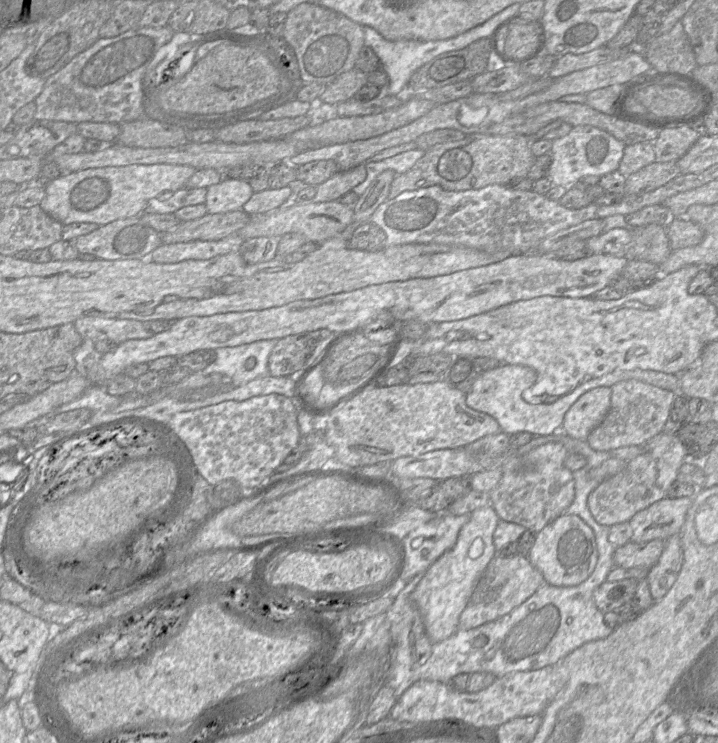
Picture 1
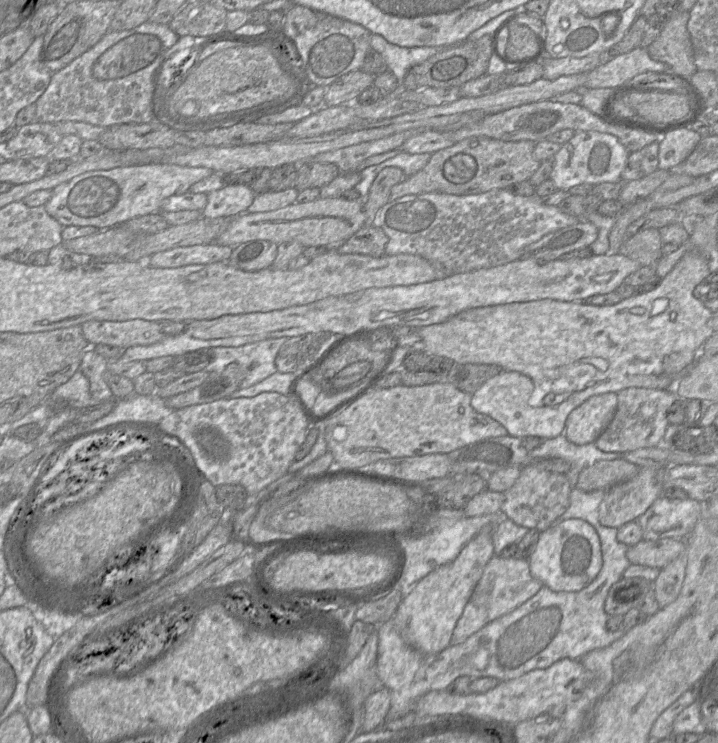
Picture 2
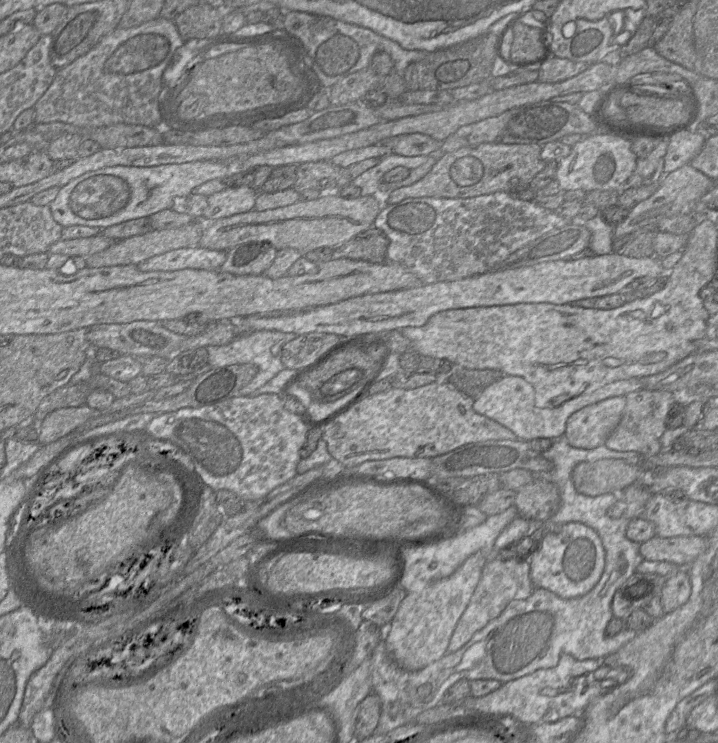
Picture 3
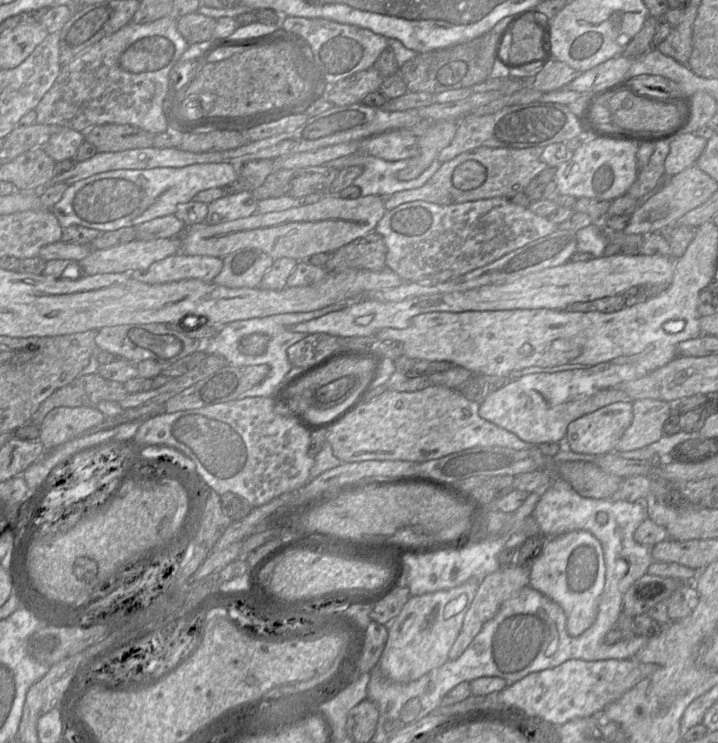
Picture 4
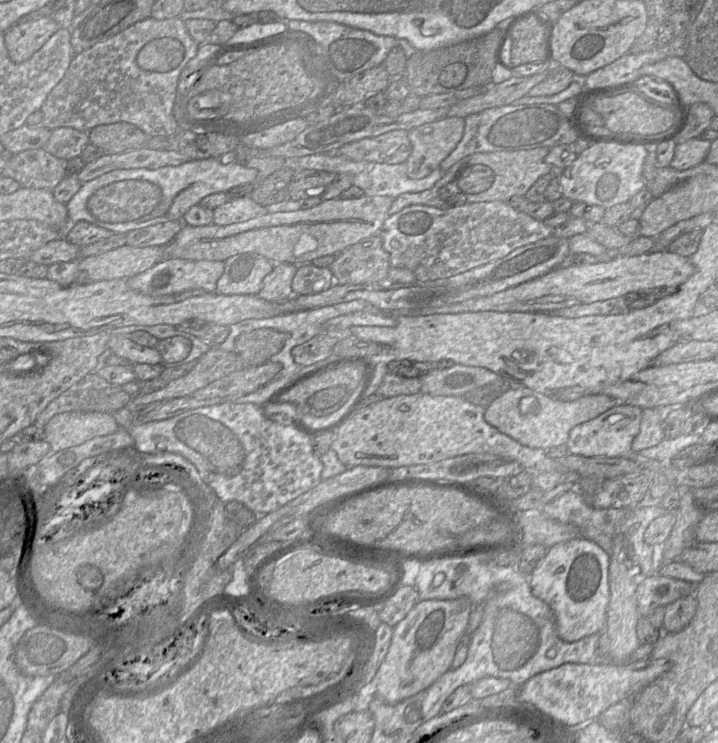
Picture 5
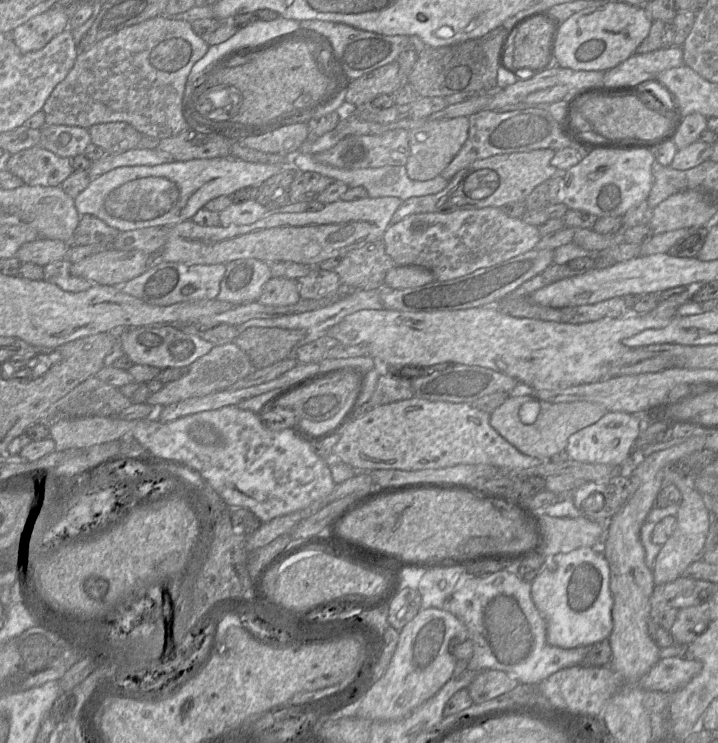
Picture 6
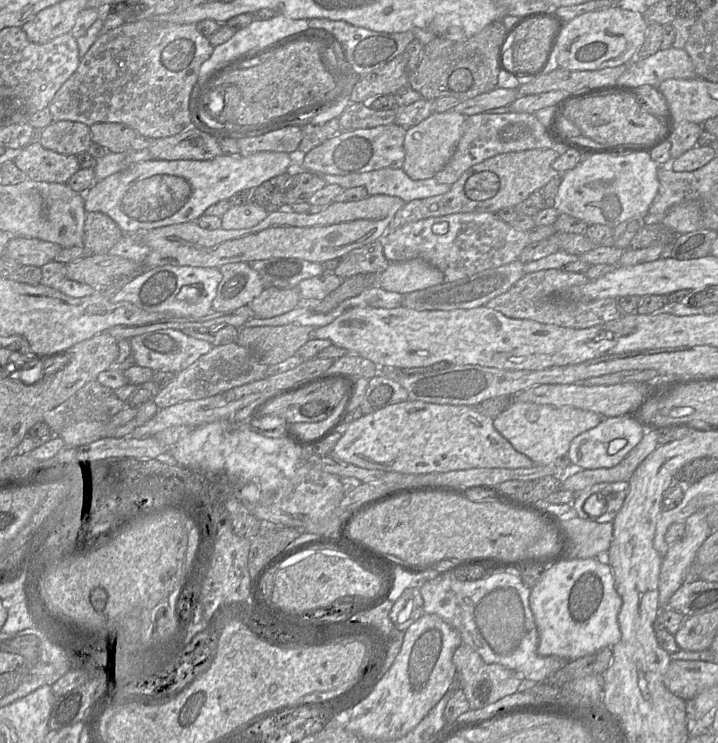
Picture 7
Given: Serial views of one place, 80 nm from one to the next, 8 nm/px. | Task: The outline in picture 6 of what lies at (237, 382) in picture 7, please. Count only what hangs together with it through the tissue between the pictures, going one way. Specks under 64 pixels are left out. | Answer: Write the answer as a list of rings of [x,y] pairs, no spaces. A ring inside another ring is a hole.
[[[235,343],[214,345],[213,348],[189,366],[189,371],[180,379],[165,384],[164,387],[147,398],[148,403],[156,408],[173,403],[208,395],[226,389],[255,370],[247,354]]]

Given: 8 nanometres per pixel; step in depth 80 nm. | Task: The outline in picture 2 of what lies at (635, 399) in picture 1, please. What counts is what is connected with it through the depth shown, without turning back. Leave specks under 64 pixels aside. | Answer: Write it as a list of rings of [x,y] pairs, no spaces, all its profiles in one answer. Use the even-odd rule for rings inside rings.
[[[674,386],[672,389],[625,388],[617,393],[617,399],[615,415],[594,442],[596,447],[604,452],[629,452],[661,445],[669,425],[668,410],[678,399],[674,393]]]

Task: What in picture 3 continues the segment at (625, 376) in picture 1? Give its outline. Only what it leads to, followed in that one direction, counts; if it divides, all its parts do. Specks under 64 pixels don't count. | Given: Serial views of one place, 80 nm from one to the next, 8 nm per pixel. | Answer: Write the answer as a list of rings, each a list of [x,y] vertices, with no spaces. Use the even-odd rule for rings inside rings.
[[[503,375],[499,380],[486,387],[474,400],[473,409],[511,430],[518,439],[530,441],[535,438],[558,438],[564,435],[569,417],[580,409],[602,400],[627,394],[642,389],[640,378],[617,380],[594,391],[574,397],[563,404],[548,408],[539,407],[536,392],[519,376]]]

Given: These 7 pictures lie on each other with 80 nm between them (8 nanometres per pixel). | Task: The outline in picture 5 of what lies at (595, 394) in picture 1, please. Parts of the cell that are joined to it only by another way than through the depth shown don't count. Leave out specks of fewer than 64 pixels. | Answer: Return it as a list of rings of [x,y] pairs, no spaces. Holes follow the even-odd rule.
[[[618,404],[594,419],[573,427],[566,442],[570,454],[585,457],[607,456],[633,458],[631,444],[639,432],[642,409],[628,404]]]

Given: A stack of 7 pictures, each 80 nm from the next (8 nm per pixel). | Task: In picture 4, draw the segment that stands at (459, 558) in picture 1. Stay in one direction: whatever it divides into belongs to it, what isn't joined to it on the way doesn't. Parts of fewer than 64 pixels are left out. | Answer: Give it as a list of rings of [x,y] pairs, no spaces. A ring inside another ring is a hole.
[[[470,578],[451,589],[411,596],[400,614],[385,624],[389,636],[379,660],[381,672],[394,682],[410,683],[446,663],[479,583],[477,578]]]

